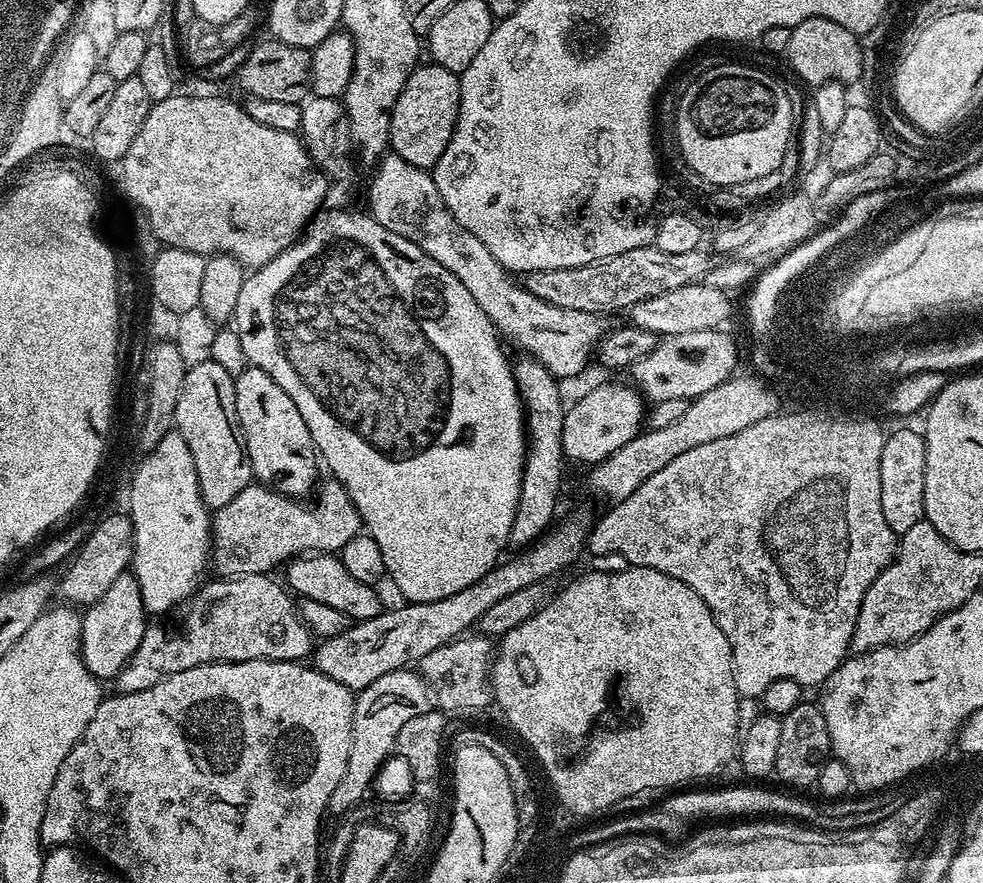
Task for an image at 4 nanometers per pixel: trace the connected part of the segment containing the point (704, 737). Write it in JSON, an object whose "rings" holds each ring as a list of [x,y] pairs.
{"rings":[[[624,566],[621,572],[588,572],[585,576],[570,581],[561,592],[559,589],[551,600],[545,602],[544,607],[526,618],[526,622],[514,626],[499,637],[490,673],[490,692],[494,704],[504,711],[509,726],[532,747],[533,754],[540,759],[540,764],[556,791],[556,800],[580,818],[604,812],[651,788],[676,790],[691,785],[688,784],[691,780],[716,776],[727,766],[731,756],[733,759],[738,748],[738,704],[741,695],[734,686],[730,642],[718,622],[714,622],[710,606],[706,606],[706,602],[702,602],[702,598],[694,594],[686,582],[678,582],[678,578],[670,578],[670,574],[662,574],[658,570]]]}

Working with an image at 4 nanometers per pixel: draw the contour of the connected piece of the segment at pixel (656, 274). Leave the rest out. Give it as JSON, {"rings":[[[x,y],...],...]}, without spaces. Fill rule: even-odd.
{"rings":[[[655,246],[635,248],[622,254],[614,254],[609,260],[595,260],[582,266],[529,272],[526,276],[526,286],[538,299],[544,300],[550,306],[562,306],[562,310],[586,310],[601,314],[620,312],[623,308],[624,311],[631,310],[638,302],[654,298],[658,294],[666,294],[666,290],[678,290],[678,286],[701,283],[704,275],[714,266],[713,253],[704,251],[703,247],[698,247],[694,250],[685,250],[682,254],[666,254],[666,250]]]}

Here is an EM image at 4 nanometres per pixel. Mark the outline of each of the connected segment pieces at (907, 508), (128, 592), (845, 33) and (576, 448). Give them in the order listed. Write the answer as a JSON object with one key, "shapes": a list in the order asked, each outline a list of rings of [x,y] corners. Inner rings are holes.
{"shapes":[[[[900,428],[897,432],[889,431],[884,437],[882,446],[882,515],[886,518],[886,526],[895,532],[897,537],[906,534],[918,522],[924,519],[924,491],[926,490],[926,446],[923,435],[912,428]]],[[[131,571],[118,574],[118,578],[114,578],[114,582],[107,587],[102,598],[83,609],[80,621],[80,653],[86,662],[86,670],[90,670],[90,674],[94,674],[101,682],[111,681],[128,664],[128,659],[142,642],[142,634],[148,627],[150,616],[144,611],[144,599],[138,582],[132,577]]],[[[806,18],[802,22],[798,22],[791,28],[792,33],[786,45],[786,57],[788,56],[788,64],[811,86],[819,86],[821,84],[831,84],[839,82],[845,86],[852,84],[860,79],[860,73],[863,70],[863,50],[861,48],[862,40],[859,35],[850,30],[846,30],[846,26],[838,26],[838,22],[830,22],[830,18]]],[[[631,383],[628,384],[600,384],[597,388],[590,389],[573,408],[571,405],[565,411],[562,446],[569,461],[581,460],[585,466],[601,464],[610,458],[610,454],[614,454],[614,450],[626,446],[630,438],[642,431],[646,400]]]]}

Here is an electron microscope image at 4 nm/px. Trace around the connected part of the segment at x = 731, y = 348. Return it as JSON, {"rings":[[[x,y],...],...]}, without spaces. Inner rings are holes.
{"rings":[[[720,328],[690,330],[690,334],[674,334],[663,337],[646,358],[632,365],[630,375],[633,381],[640,380],[643,395],[652,402],[666,402],[666,398],[693,400],[696,396],[714,390],[726,382],[737,371],[740,348],[730,333]]]}

